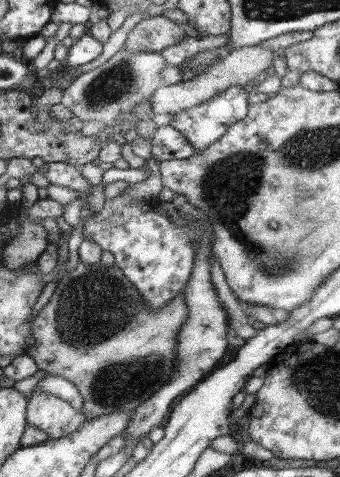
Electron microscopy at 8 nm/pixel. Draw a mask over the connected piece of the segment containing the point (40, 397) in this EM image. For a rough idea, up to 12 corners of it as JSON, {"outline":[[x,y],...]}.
{"outline":[[36,390],[29,425],[56,440],[88,417],[69,401]]}

